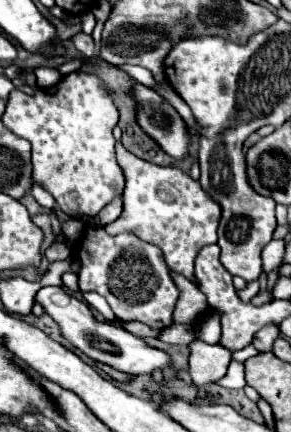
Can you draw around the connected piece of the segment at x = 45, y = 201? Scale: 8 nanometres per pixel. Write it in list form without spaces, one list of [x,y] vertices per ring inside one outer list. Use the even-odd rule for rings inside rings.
[[[35,184],[33,190],[31,190],[31,194],[33,194],[33,198],[35,198],[43,208],[47,208],[47,210],[53,208],[55,200],[53,200],[53,196],[51,196],[51,194],[41,186],[41,184]]]

